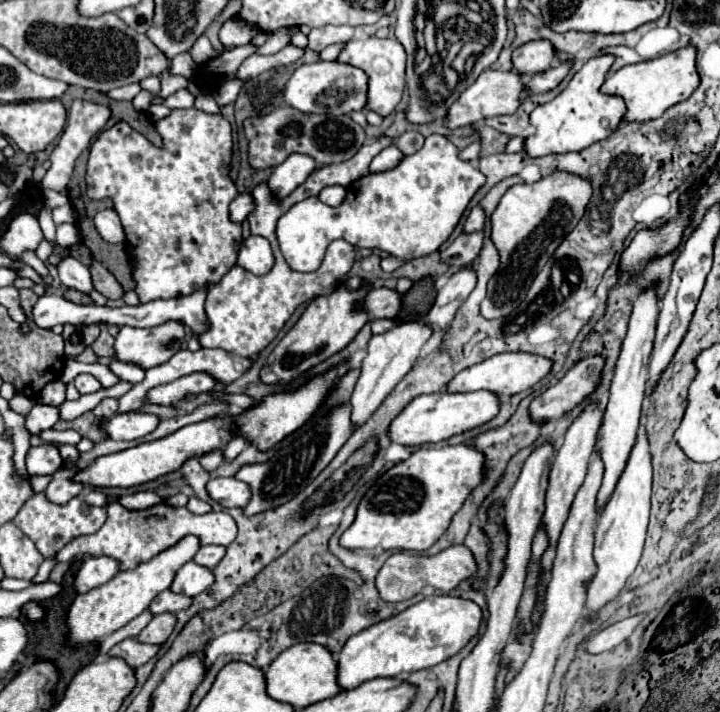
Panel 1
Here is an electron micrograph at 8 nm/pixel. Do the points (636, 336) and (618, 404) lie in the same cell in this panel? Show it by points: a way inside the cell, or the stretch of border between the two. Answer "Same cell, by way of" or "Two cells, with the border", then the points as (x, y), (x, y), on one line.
Same cell, by way of (619, 396)

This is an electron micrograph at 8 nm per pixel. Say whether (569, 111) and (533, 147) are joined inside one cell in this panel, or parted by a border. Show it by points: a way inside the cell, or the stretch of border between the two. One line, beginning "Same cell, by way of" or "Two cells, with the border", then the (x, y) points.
Same cell, by way of (548, 126)

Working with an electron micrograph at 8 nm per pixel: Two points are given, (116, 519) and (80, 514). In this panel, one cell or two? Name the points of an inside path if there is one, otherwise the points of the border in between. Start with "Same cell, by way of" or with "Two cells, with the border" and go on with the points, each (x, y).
Two cells, with the border (56, 557), (75, 538), (98, 532), (105, 523), (105, 520), (107, 520), (107, 507)

